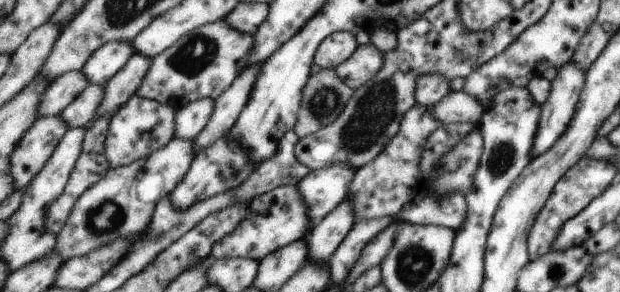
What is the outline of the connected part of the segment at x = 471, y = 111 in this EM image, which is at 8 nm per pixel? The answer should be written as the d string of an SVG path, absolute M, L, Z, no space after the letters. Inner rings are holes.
M450 91L440 102L430 107L432 118L442 125L450 122L471 123L477 126L484 108L482 104L462 91Z

